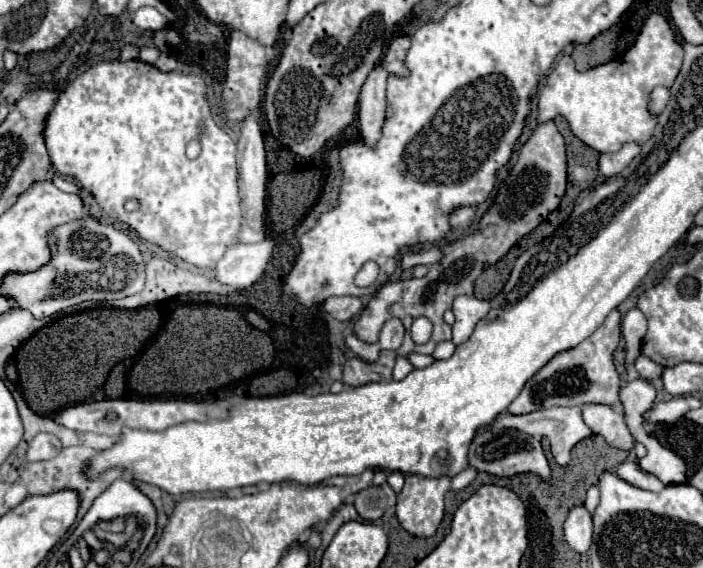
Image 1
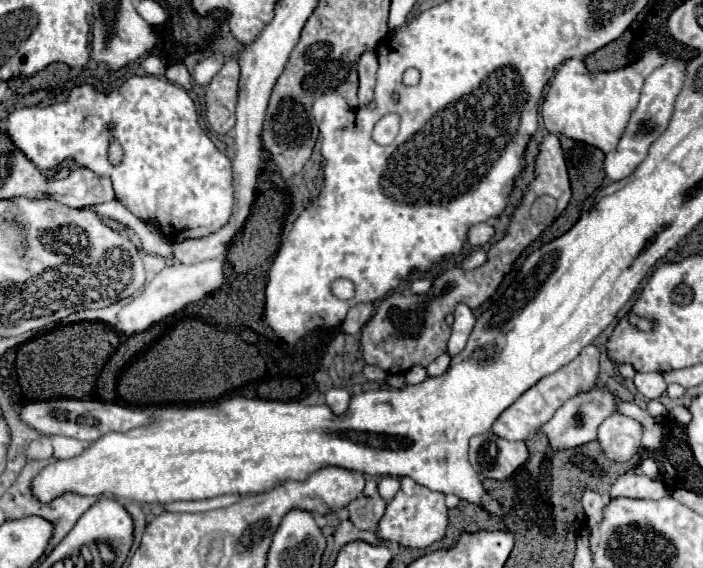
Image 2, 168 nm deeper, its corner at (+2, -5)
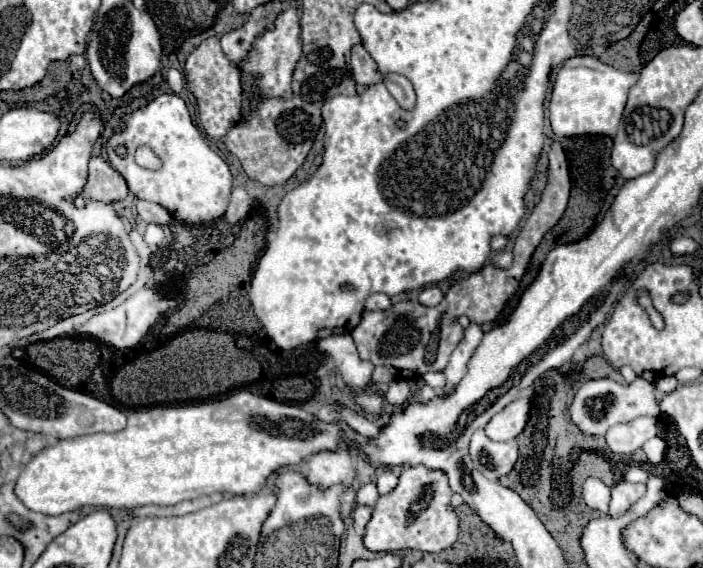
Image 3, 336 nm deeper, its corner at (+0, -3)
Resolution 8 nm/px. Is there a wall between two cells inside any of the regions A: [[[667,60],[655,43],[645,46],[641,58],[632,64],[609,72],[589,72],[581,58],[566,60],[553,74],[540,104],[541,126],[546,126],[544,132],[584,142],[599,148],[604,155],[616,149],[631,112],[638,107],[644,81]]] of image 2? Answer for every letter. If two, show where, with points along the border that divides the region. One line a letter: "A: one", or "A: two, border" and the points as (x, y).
A: one

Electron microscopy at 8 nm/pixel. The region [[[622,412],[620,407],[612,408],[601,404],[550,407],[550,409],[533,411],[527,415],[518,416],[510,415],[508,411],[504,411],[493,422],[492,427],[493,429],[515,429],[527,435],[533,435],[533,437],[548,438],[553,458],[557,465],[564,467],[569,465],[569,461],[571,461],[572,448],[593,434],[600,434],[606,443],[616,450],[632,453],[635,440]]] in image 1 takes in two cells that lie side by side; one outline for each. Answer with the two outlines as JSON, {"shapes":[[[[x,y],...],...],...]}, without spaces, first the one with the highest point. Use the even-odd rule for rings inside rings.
{"shapes":[[[[601,404],[583,406],[583,418],[593,434],[600,434],[616,450],[632,453],[635,440],[620,407]]],[[[581,405],[550,407],[550,409],[533,411],[527,415],[518,416],[510,415],[508,411],[504,411],[493,422],[492,427],[493,429],[515,429],[527,435],[533,435],[533,437],[548,438],[551,444],[551,454],[557,465],[562,467],[569,465],[572,448],[583,439],[593,435],[592,429],[584,421],[583,406]]]]}

